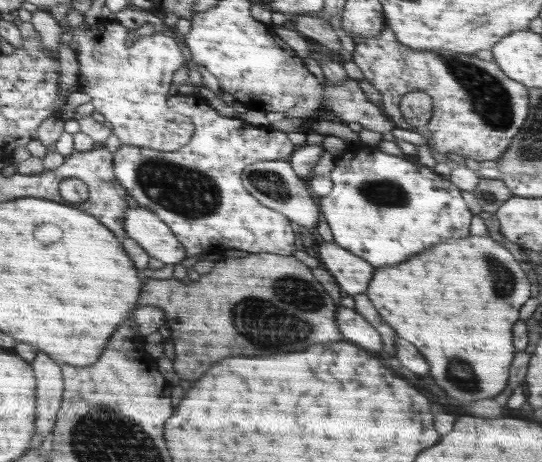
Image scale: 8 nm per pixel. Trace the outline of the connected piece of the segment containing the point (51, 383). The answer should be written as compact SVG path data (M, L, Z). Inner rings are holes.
M45 352L39 354L33 366L39 378L39 434L49 434L53 432L59 418L59 410L63 406L65 374L59 362L55 362Z

